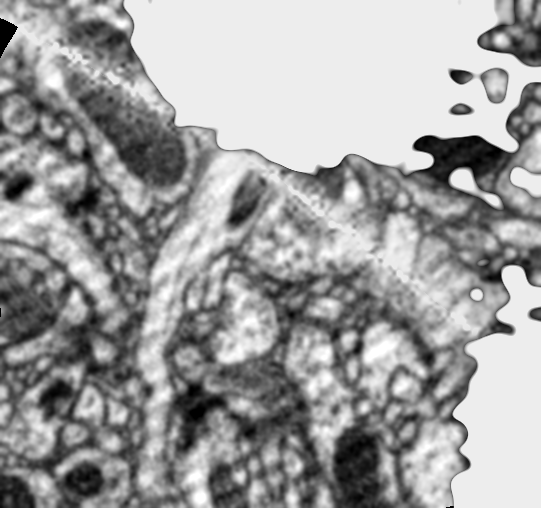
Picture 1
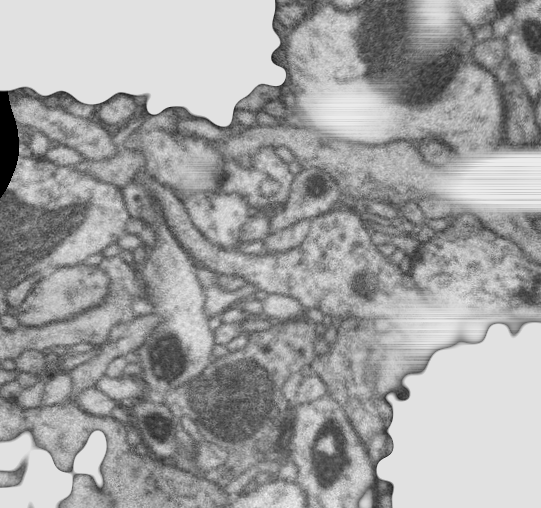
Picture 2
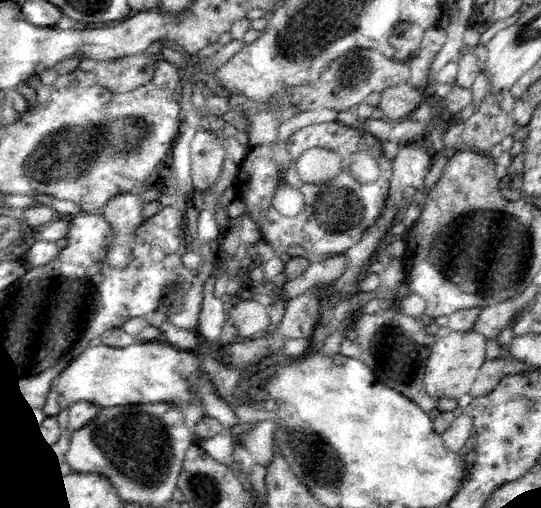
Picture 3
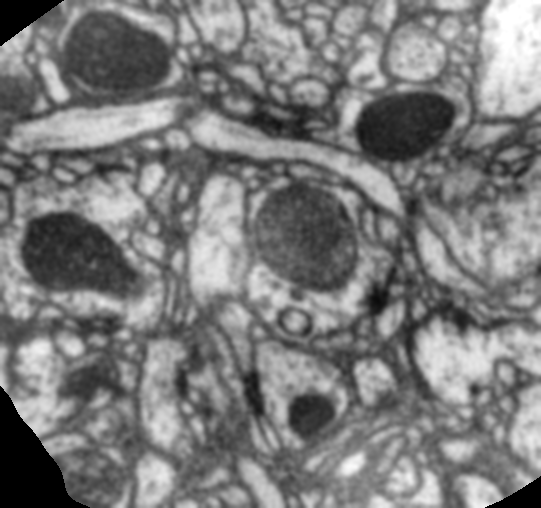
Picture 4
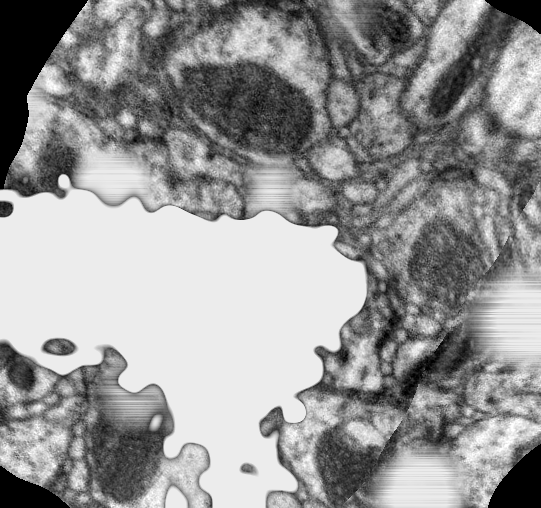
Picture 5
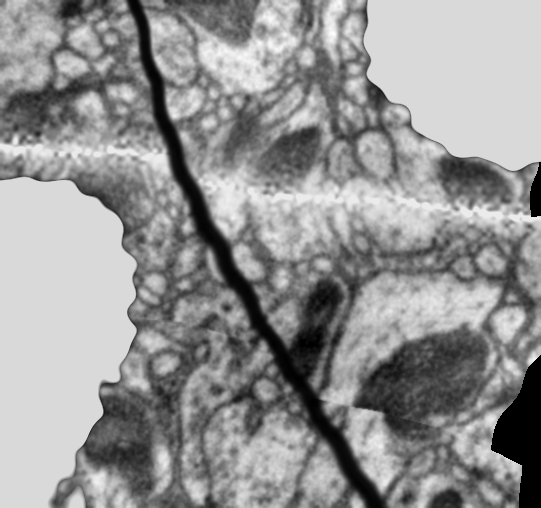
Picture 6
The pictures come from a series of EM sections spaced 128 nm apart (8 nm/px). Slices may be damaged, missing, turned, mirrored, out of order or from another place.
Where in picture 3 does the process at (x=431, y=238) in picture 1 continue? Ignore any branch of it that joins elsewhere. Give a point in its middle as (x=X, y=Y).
(x=250, y=319)

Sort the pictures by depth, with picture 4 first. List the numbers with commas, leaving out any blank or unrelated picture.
4, 1, 3, 5, 6, 2

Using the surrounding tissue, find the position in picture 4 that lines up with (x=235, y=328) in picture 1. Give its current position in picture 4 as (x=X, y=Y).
(x=300, y=396)

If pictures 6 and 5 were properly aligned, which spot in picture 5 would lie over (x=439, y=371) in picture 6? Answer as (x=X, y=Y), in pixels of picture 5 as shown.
(x=125, y=442)

